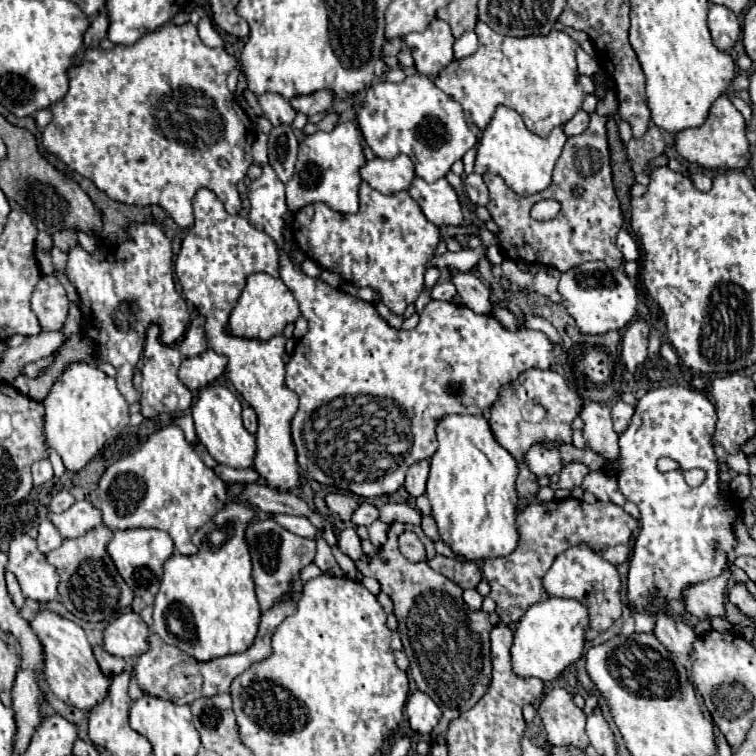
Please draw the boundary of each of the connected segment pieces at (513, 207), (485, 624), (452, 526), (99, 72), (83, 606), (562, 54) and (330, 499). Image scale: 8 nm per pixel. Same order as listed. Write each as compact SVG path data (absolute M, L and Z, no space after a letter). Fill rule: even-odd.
M591 114L591 122L589 122L589 128L579 134L579 136L571 136L567 138L565 142L565 148L555 164L555 174L553 174L553 182L549 188L545 188L543 192L537 192L533 196L517 196L499 176L495 174L483 174L483 180L489 188L489 194L491 194L491 200L487 204L487 210L491 212L491 218L493 222L499 226L499 246L501 246L501 254L509 260L515 260L517 258L521 262L527 262L527 264L543 264L543 266L549 266L549 268L557 268L559 272L565 272L581 262L587 262L587 260L603 260L609 268L621 268L623 266L623 254L617 250L615 246L615 236L617 232L621 230L623 226L623 212L621 212L621 204L615 196L615 188L613 188L613 178L610 167L609 148L607 148L607 134L605 134L605 116L597 116L597 114ZM575 186L581 186L581 194L573 194L575 192ZM539 200L557 200L561 204L561 210L559 214L549 220L549 222L533 222L529 212L531 212L531 206Z
M391 524L389 538L381 546L379 554L369 562L357 562L363 576L375 578L381 584L381 592L395 600L395 616L399 620L399 634L403 650L409 658L411 676L421 692L431 696L441 708L443 716L431 738L435 742L445 742L447 726L461 712L473 708L477 700L487 692L491 682L491 652L489 652L489 614L469 612L461 598L461 588L445 578L443 574L429 568L427 562L409 562L397 548L397 536L411 530L425 544L425 556L433 558L433 542L423 534L421 526L411 524Z
M445 416L437 426L439 448L433 454L427 480L431 516L441 540L465 560L507 556L517 548L517 462L495 442L483 416Z
M191 22L181 26L165 24L133 46L115 46L111 50L85 46L81 64L71 66L67 72L67 94L51 104L53 118L43 130L43 146L71 170L89 178L109 198L123 204L159 204L181 228L193 226L193 196L199 188L213 190L229 214L239 214L237 182L247 176L253 162L251 146L257 134L227 90L227 74L235 66L235 56L229 56L225 48L205 46Z
M107 526L91 528L85 536L65 540L57 550L47 554L49 564L55 566L59 574L59 596L63 606L81 620L99 622L119 616L133 600L133 592L117 574L115 582L115 564L107 554L107 542L111 540L113 532Z
M479 22L475 32L479 36L477 52L453 60L433 78L433 82L463 106L465 114L479 130L491 122L495 108L501 104L513 108L537 136L549 136L553 128L563 126L577 110L581 110L585 94L575 64L577 44L569 34L553 30L549 36L515 38L493 32L485 22Z
M327 494L325 496L325 502L327 502L327 508L331 512L331 516L343 520L343 522L349 522L351 520L351 514L357 510L357 502L353 496L347 496L347 494Z

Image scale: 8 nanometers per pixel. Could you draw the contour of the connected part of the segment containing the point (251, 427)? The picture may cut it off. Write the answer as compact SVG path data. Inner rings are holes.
M249 406L243 408L243 424L245 424L247 432L255 434L255 430L257 430L257 416L255 416L253 408L249 408Z

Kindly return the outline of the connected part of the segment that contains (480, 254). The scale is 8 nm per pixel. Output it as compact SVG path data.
M486 247L475 249L462 249L459 252L447 251L442 255L435 255L428 267L437 267L441 270L456 269L457 271L469 271L478 261L485 256Z

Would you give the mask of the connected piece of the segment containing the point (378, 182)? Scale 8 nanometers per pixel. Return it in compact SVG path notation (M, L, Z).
M405 154L395 156L393 160L383 160L383 158L367 160L361 166L359 174L371 188L375 188L383 194L407 190L411 180L415 178L413 162Z

